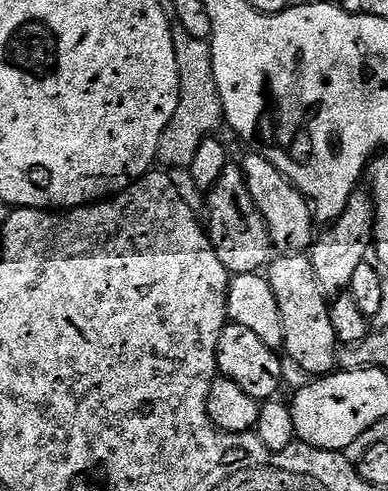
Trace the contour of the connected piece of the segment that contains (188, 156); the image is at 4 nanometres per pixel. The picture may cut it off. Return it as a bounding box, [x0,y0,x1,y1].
[155,28,225,171]

